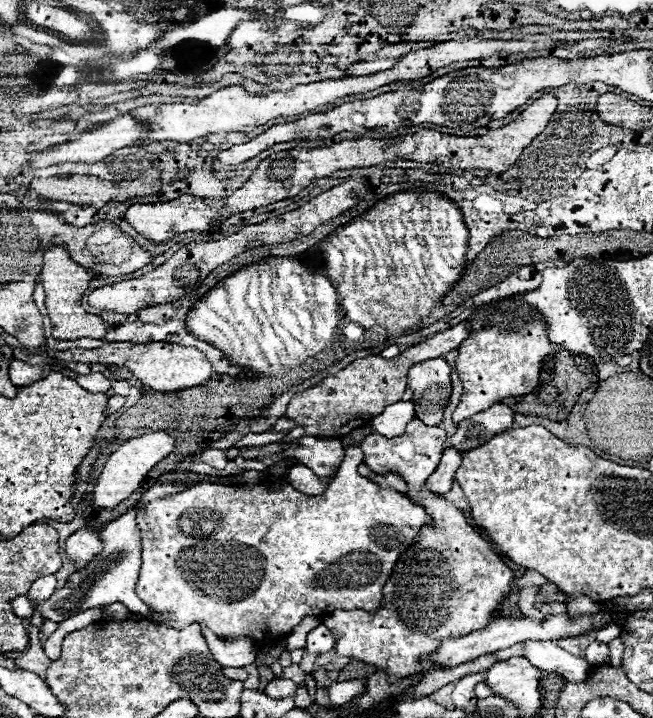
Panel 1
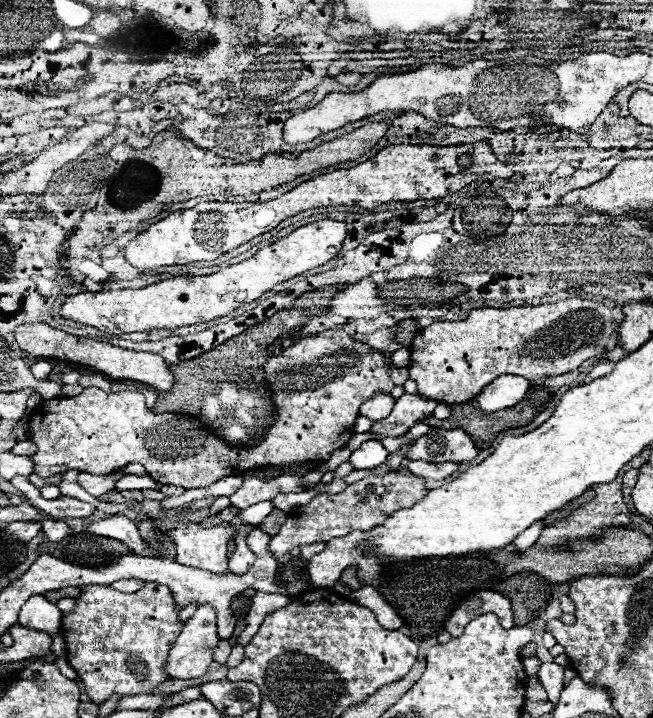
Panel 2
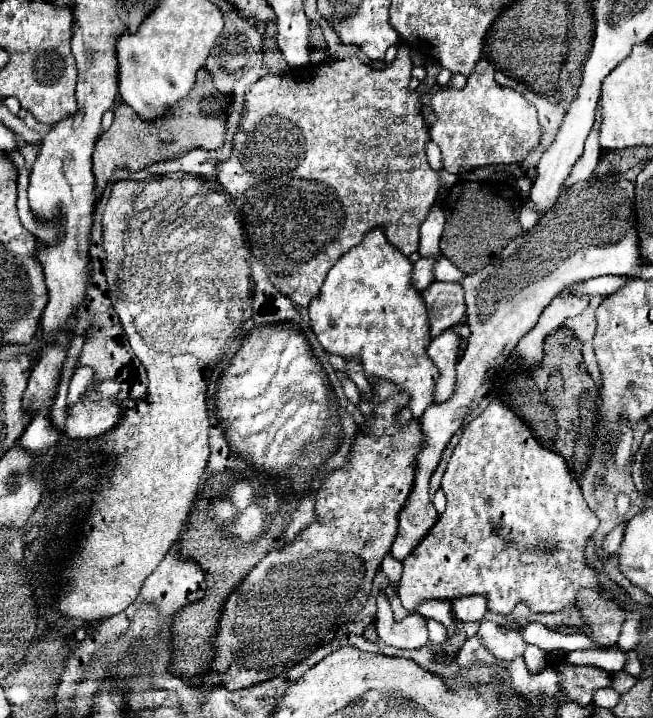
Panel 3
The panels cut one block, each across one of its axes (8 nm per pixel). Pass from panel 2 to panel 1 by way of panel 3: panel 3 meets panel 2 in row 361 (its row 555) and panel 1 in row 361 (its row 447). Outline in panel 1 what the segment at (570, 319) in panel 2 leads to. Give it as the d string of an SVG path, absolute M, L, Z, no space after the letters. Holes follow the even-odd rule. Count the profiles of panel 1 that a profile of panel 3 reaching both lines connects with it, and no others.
M514 298L494 300L474 308L470 322L474 330L470 338L460 344L460 354L454 364L464 384L462 400L452 414L454 424L490 408L502 398L534 392L544 358L556 352L556 346L546 336L546 322L542 316Z

